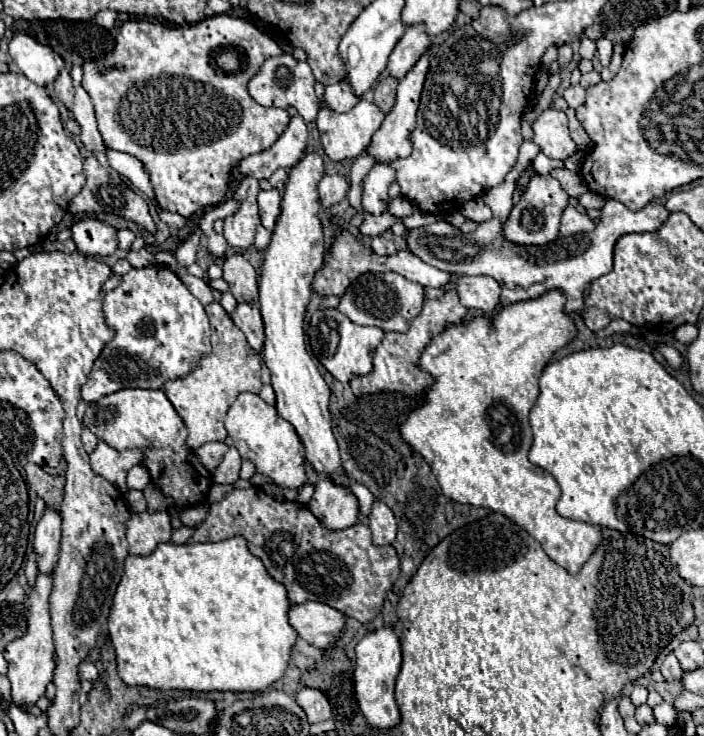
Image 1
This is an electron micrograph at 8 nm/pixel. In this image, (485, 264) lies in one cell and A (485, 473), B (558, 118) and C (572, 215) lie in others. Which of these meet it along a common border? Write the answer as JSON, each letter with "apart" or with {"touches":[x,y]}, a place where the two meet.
{"A":{"touches":[542,295]},"B":{"touches":[536,144]},"C":{"touches":[578,233]}}

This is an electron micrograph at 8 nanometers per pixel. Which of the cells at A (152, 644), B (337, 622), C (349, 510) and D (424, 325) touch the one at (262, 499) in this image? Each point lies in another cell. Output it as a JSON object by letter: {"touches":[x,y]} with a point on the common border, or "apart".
{"A":{"touches":[264,565]},"B":{"touches":[323,603]},"C":{"touches":[329,527]},"D":"apart"}

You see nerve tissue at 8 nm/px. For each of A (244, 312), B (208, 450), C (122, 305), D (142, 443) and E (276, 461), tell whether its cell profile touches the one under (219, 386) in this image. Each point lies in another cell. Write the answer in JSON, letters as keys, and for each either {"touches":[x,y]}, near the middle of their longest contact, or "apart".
{"A":{"touches":[244,335]},"B":{"touches":[206,443]},"C":{"touches":[201,357]},"D":{"touches":[181,418]},"E":{"touches":[230,406]}}

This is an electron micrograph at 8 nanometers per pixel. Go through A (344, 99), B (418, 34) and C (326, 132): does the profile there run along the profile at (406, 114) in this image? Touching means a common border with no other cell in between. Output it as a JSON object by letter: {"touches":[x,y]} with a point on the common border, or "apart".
{"A":"apart","B":{"touches":[414,64]},"C":{"touches":[374,133]}}

